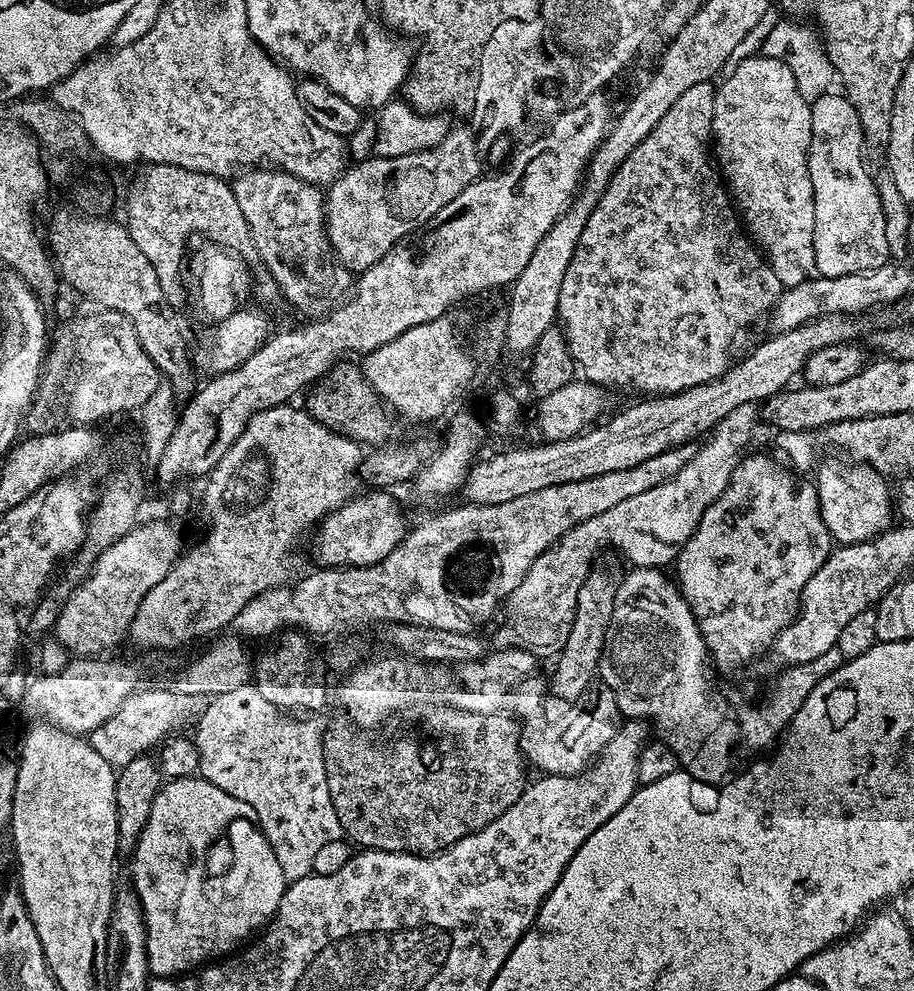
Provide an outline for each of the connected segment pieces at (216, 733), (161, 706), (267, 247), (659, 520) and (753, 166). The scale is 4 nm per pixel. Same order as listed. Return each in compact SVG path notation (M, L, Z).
M252 682L211 697L205 704L208 705L194 733L200 755L199 775L206 782L218 786L218 790L226 790L226 794L251 806L265 838L274 850L274 858L278 858L278 866L282 866L285 881L313 875L315 868L312 867L320 851L344 836L344 827L338 822L338 814L334 814L334 802L330 802L330 786L326 786L325 725L320 725L316 718L293 718L265 698L262 690L258 690Z
M159 686L146 688L133 692L130 698L126 698L126 702L122 702L114 718L102 722L98 730L88 733L86 737L88 744L94 746L94 750L98 750L98 754L102 754L102 758L106 758L106 762L110 762L114 769L124 768L134 762L134 758L145 755L151 744L159 745L165 737L175 733L179 729L176 727L187 718L194 704L193 697L186 694L171 693Z
M247 169L232 182L235 198L251 230L260 263L270 270L281 297L308 318L327 315L351 291L353 273L338 263L327 236L323 191L288 172Z
M758 402L743 403L730 410L719 420L710 435L695 449L695 454L678 474L631 498L602 514L592 516L547 547L526 570L525 576L513 585L507 597L506 614L502 626L495 632L494 643L498 648L518 645L531 650L545 648L552 654L559 653L569 637L574 623L578 590L587 577L595 552L610 544L620 548L634 566L666 566L676 558L680 546L701 521L713 502L725 492L732 472L739 464L744 449L752 440L758 424Z
M755 54L740 62L738 70L730 77L719 81L712 98L712 134L711 143L714 145L714 160L718 165L719 175L722 177L735 207L742 213L743 223L750 233L751 239L758 245L763 257L768 261L768 265L774 270L781 286L791 286L800 284L803 280L809 279L816 272L814 262L814 234L812 233L812 223L814 222L814 190L810 186L810 170L808 169L808 147L812 137L812 105L798 92L798 85L794 82L794 74L786 66L786 62L779 61L778 58L768 57L763 54Z

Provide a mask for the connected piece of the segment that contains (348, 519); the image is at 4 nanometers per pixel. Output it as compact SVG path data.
M365 491L359 498L353 498L341 508L335 508L320 521L314 532L317 565L346 568L349 565L378 563L400 544L406 535L406 527L399 502L388 493L391 491L372 491L376 492Z

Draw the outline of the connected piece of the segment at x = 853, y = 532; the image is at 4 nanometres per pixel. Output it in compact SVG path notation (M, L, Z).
M843 459L821 463L814 487L820 498L820 513L833 541L837 545L859 544L861 540L872 540L893 527L894 492L884 481L887 480L885 473L876 471L870 464Z

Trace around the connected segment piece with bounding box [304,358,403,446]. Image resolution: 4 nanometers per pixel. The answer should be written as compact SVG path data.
M348 358L337 361L328 370L327 380L328 386L325 387L322 382L315 383L305 395L305 411L319 424L364 446L384 446L403 437L401 421L390 416L387 405L364 376L359 363Z

